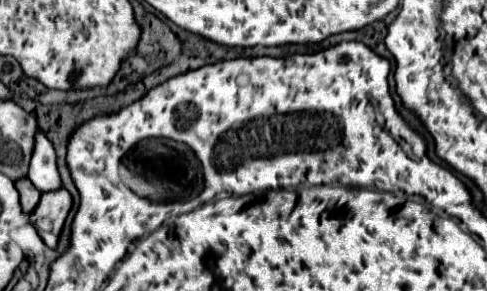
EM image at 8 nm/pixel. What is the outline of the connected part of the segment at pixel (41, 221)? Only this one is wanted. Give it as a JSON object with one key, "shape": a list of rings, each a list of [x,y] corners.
{"shape":[[[59,188],[53,192],[43,192],[39,204],[29,214],[31,224],[37,228],[41,240],[49,248],[57,246],[57,238],[59,238],[59,232],[65,224],[69,210],[71,210],[71,204],[73,204],[71,194],[65,188]]]}

